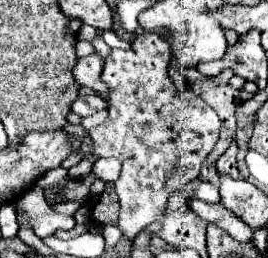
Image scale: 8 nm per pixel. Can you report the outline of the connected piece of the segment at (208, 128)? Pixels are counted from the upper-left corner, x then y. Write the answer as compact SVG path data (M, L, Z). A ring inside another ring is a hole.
M156 33L138 35L128 51L112 49L106 57L102 81L108 85L108 119L92 127L88 133L94 141L94 153L100 157L116 157L122 163L120 179L114 181L120 199L120 233L132 241L144 227L160 221L166 213L166 201L174 191L180 191L188 181L200 175L200 167L218 139L220 119L192 89L178 91L168 75L170 45Z

